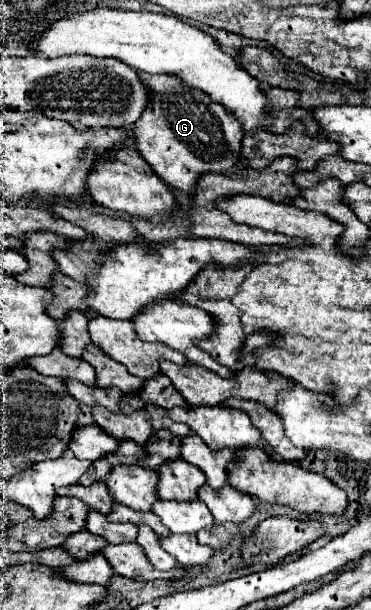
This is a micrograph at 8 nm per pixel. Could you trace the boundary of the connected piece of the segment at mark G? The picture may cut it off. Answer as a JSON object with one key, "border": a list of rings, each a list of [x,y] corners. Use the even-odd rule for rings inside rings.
{"border":[[[138,72],[142,84],[150,88],[148,92],[148,106],[140,114],[140,118],[134,122],[134,140],[140,156],[152,166],[152,170],[160,176],[162,182],[168,186],[174,186],[186,194],[192,194],[196,190],[196,180],[202,172],[236,172],[242,170],[240,162],[240,148],[242,148],[242,138],[244,138],[244,128],[232,112],[228,112],[224,106],[208,98],[202,90],[190,88],[184,84],[178,76],[152,76]]]}

